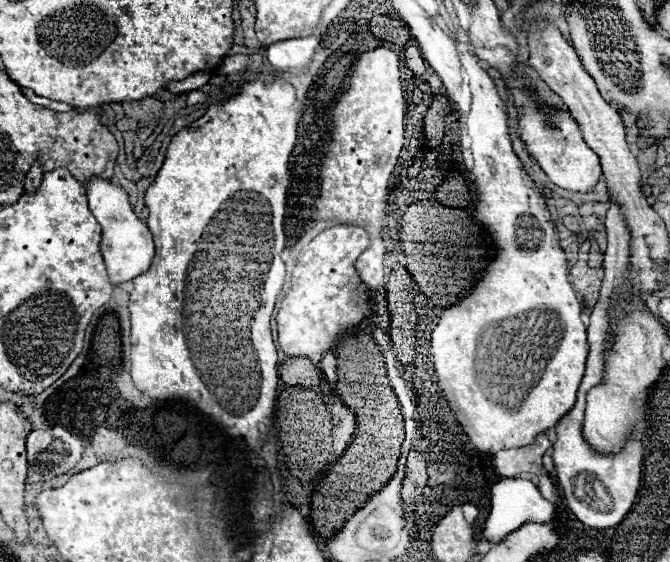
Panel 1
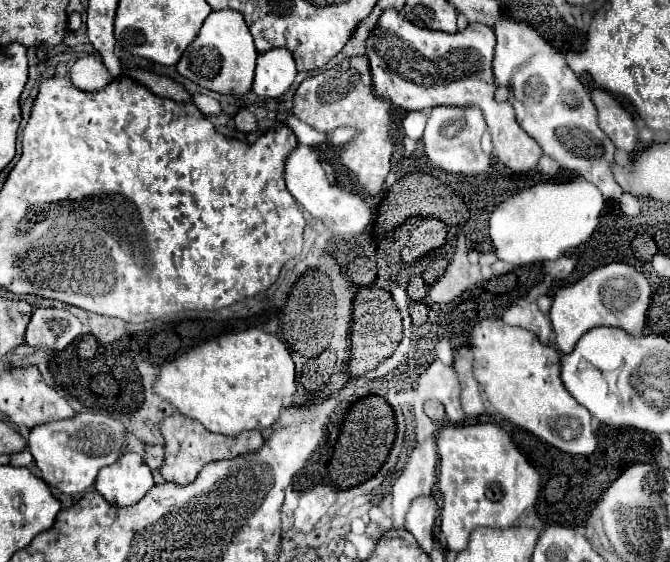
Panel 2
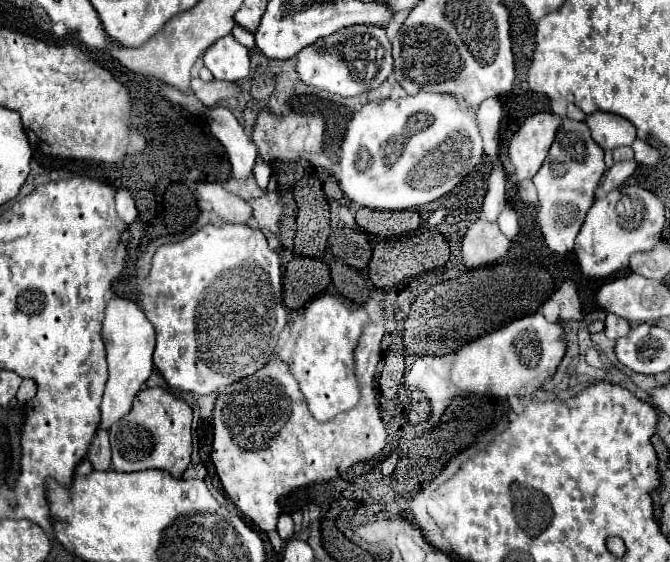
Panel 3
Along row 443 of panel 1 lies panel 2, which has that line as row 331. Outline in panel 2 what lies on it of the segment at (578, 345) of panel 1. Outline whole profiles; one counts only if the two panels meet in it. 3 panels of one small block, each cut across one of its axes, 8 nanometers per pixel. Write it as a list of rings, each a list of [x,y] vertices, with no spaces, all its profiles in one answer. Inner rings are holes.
[[[484,318],[472,330],[472,352],[474,352],[474,376],[482,386],[490,404],[514,426],[532,432],[536,438],[548,442],[550,446],[568,454],[592,454],[596,450],[596,434],[592,430],[590,412],[580,406],[560,380],[560,352],[538,340],[532,330],[510,328],[502,318]]]

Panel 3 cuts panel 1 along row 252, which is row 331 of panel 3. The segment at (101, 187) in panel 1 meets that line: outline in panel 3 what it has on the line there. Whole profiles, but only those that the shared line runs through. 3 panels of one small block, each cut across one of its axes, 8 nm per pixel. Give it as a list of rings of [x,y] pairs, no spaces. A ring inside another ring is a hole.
[[[112,298],[106,306],[106,318],[102,326],[102,338],[106,346],[106,360],[108,360],[108,382],[102,398],[102,420],[100,428],[108,430],[114,422],[118,422],[124,414],[130,412],[132,400],[142,388],[142,384],[150,378],[152,366],[152,352],[154,352],[154,326],[140,310],[140,306],[132,300]]]

